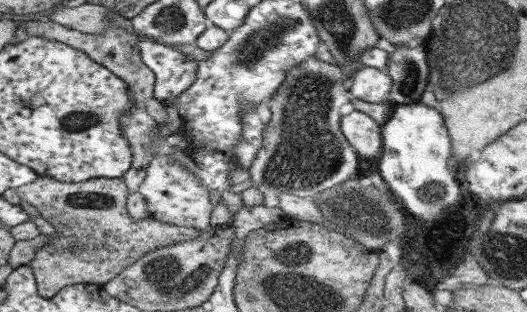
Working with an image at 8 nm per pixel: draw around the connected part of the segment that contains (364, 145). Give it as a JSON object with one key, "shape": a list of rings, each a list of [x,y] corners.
{"shape":[[[354,110],[342,116],[340,129],[363,163],[381,155],[381,125],[366,113]]]}

